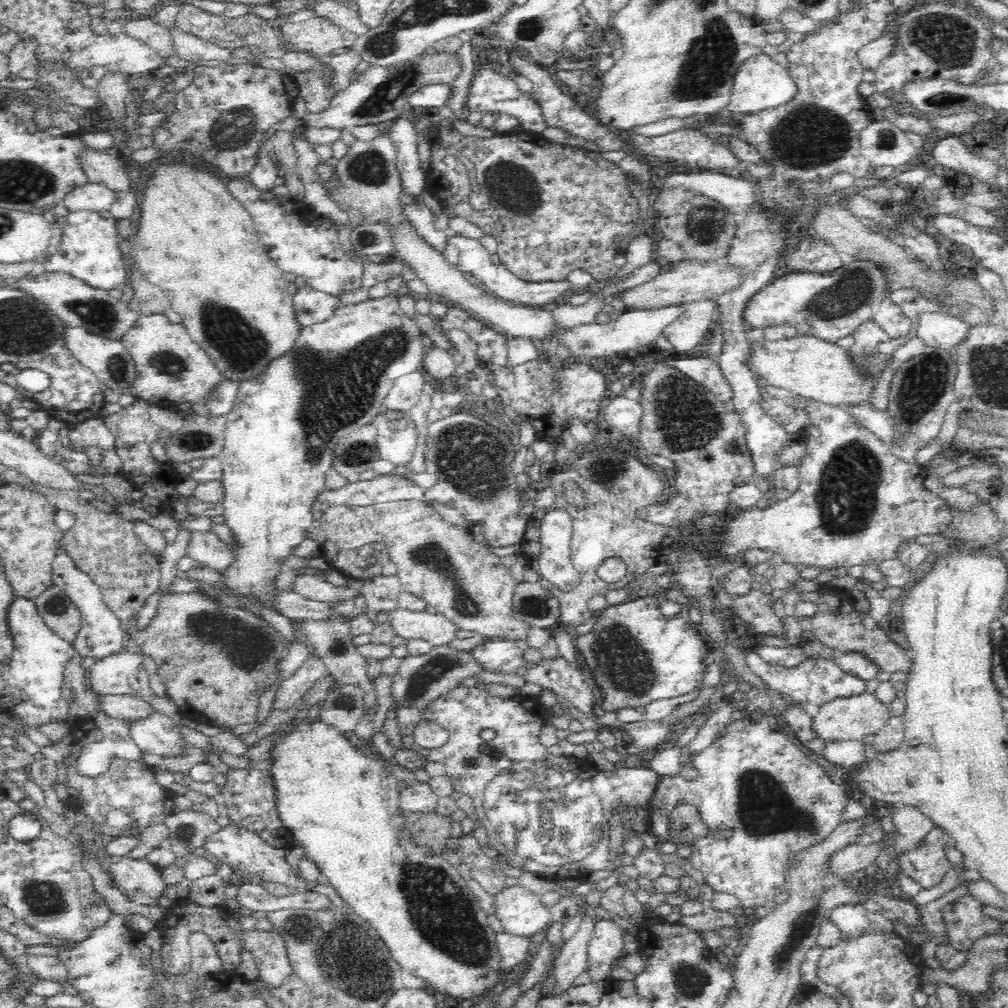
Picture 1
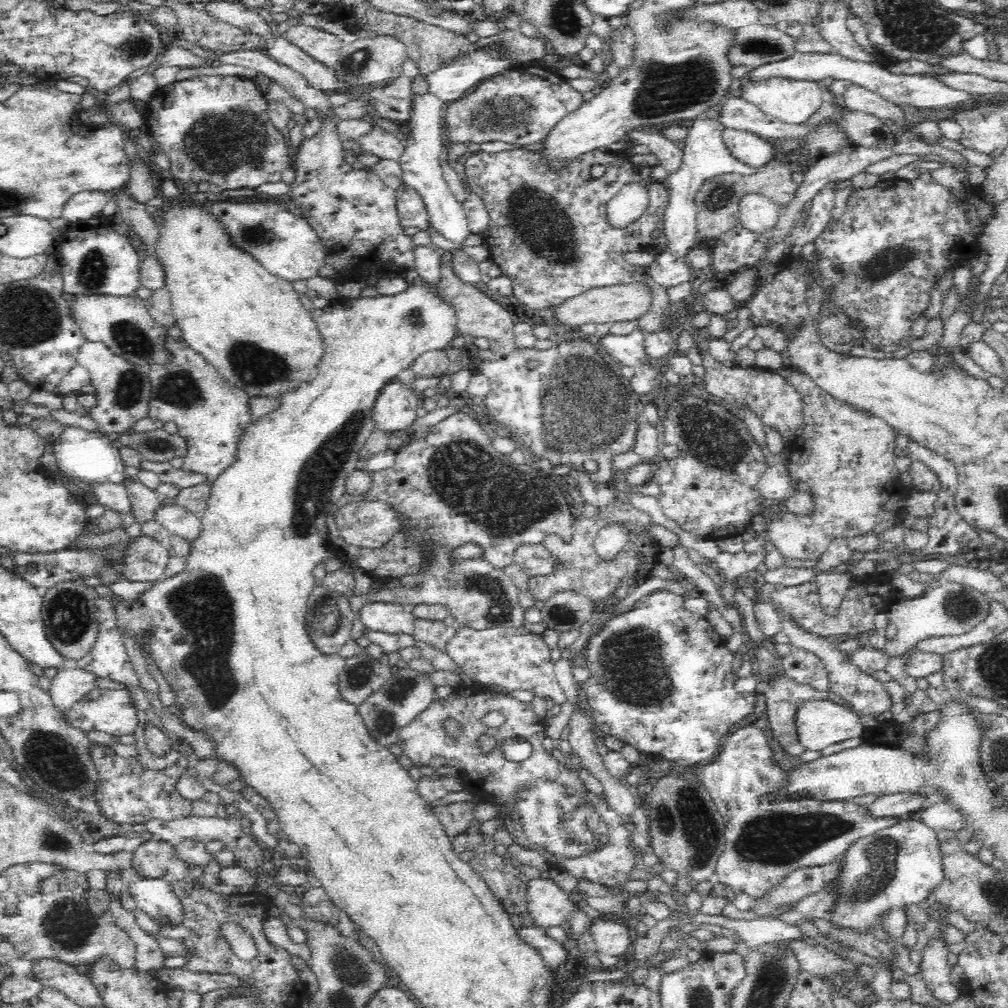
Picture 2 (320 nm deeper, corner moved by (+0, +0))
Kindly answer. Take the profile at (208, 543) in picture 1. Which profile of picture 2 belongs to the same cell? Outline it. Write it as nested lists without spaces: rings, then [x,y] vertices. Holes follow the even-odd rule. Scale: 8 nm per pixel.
[[[177,503],[161,504],[156,512],[155,521],[169,531],[170,536],[180,536],[191,546],[198,540],[203,530],[199,516]]]

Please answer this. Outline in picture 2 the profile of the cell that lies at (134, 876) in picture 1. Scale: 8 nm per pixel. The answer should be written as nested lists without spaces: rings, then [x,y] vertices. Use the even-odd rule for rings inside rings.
[[[140,877],[128,884],[128,890],[138,909],[157,923],[180,925],[182,907],[167,880],[160,877]]]

